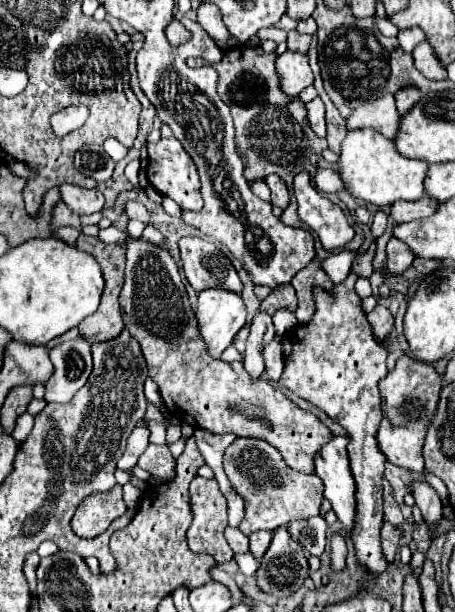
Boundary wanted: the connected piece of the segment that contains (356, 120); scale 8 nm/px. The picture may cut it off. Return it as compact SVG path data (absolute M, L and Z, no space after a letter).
M384 95L376 101L358 107L348 119L348 129L372 127L382 131L382 135L388 135L388 139L396 139L400 131L400 119L402 117L396 109L394 95Z

